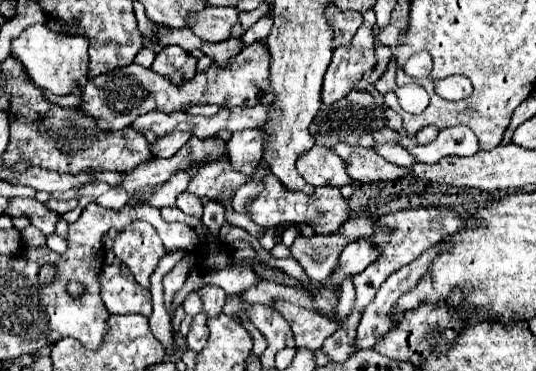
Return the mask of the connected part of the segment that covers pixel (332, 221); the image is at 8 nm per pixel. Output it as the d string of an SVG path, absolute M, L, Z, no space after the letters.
M271 173L263 179L263 183L265 183L263 191L249 205L251 219L261 227L277 227L281 223L283 225L285 223L287 225L307 223L315 229L315 233L335 233L341 227L341 223L349 217L349 201L341 195L341 191L337 187L323 185L323 187L315 187L313 195L305 195L305 193L283 187L283 183L279 179L275 179L275 175L271 175Z

